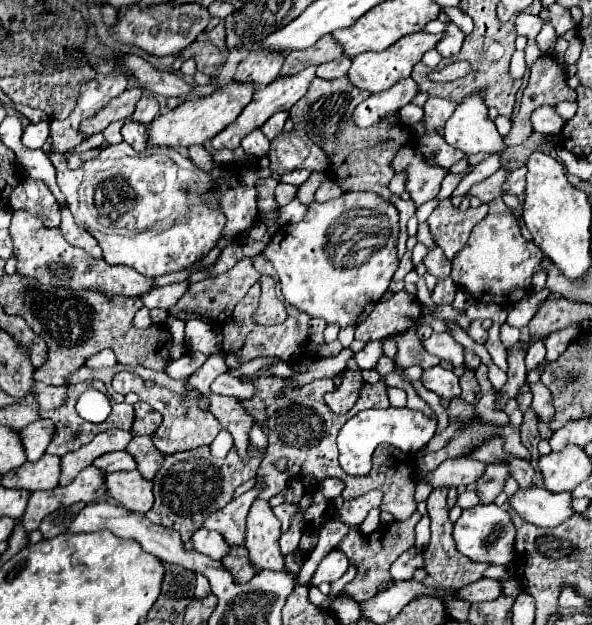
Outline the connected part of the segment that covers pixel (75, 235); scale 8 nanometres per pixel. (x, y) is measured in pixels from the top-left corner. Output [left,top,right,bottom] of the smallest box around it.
[61,208,103,258]

